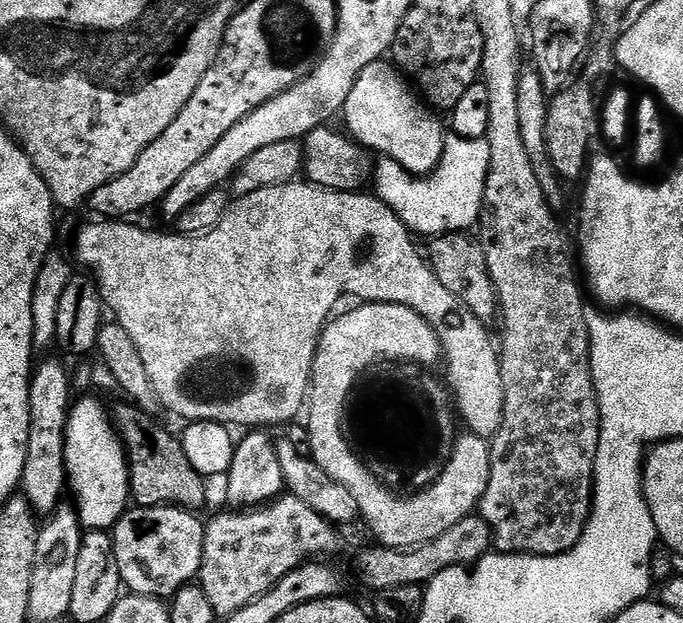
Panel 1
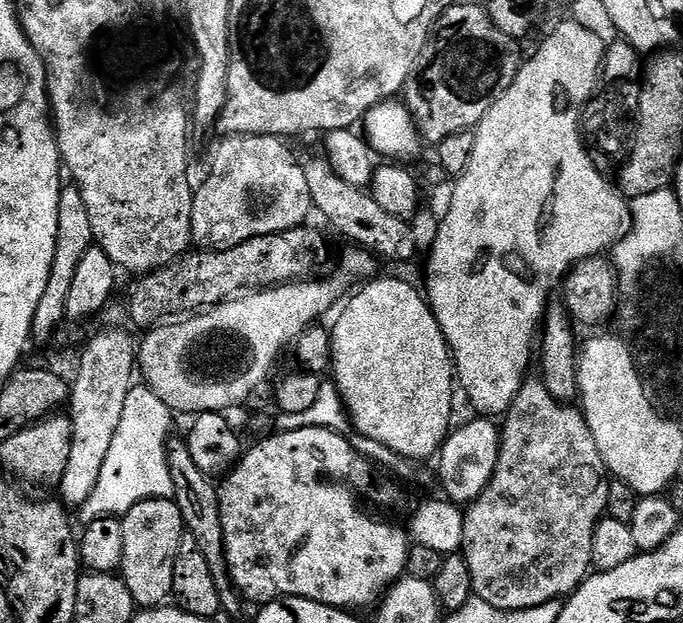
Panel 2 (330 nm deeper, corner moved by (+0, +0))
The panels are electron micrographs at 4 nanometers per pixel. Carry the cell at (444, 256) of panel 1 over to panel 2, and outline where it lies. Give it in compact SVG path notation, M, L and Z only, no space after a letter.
M323 155L305 159L303 165L313 209L317 213L320 211L348 242L365 248L377 257L385 256L388 260L408 260L412 255L417 255L418 249L409 221L394 218L394 214L386 214L386 210L382 210L382 206L378 206L378 202L374 202L372 195L365 189L344 182Z

